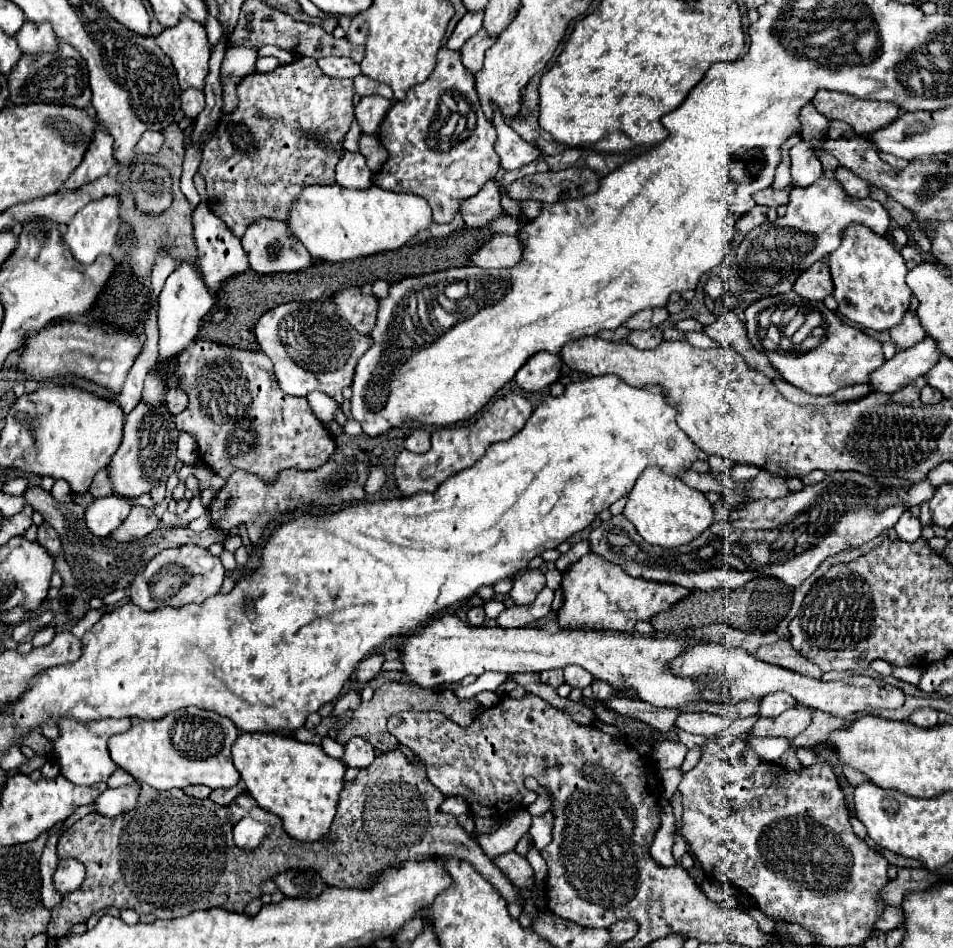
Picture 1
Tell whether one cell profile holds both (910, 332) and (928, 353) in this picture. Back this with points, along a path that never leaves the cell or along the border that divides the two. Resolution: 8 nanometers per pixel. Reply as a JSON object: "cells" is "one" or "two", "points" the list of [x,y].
{"cells":"two","points":[[898,350],[910,349],[911,347],[913,347],[913,345],[916,345],[917,343],[923,341],[923,339],[926,339],[926,336]]}

